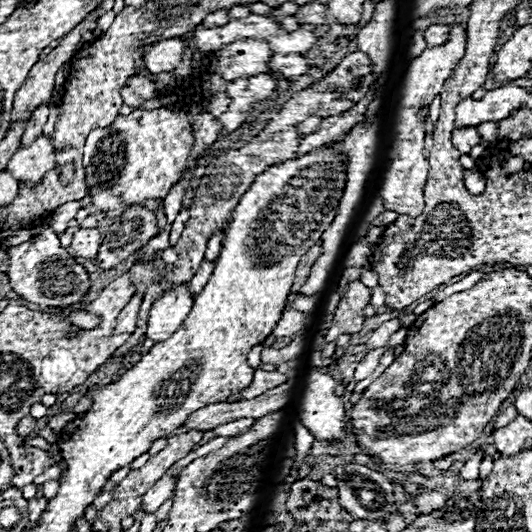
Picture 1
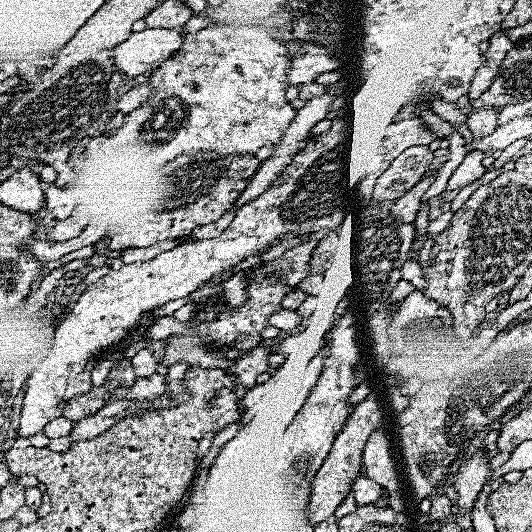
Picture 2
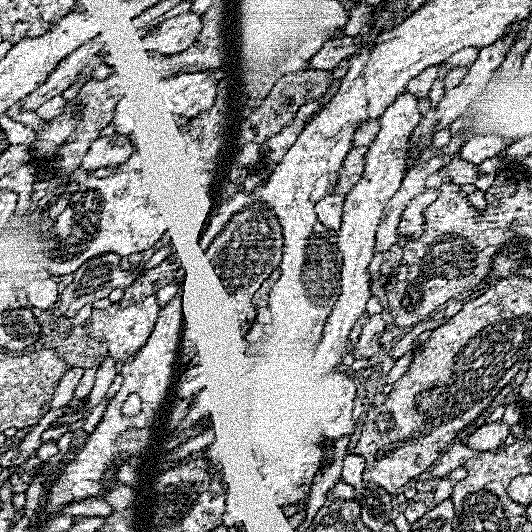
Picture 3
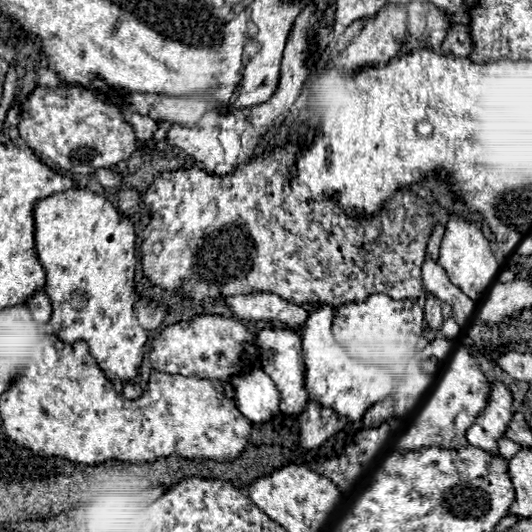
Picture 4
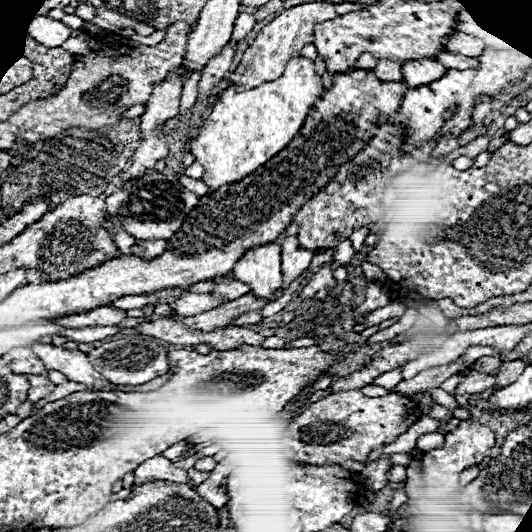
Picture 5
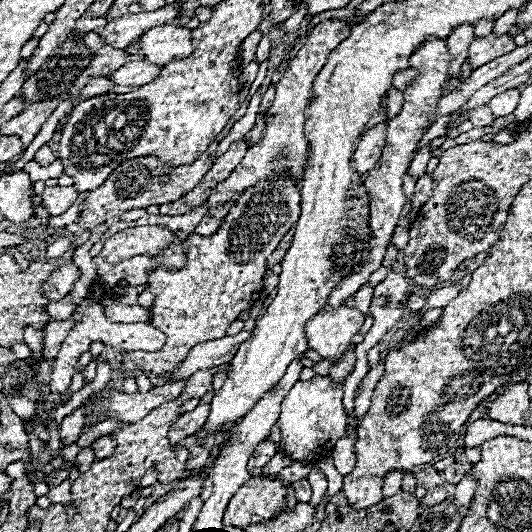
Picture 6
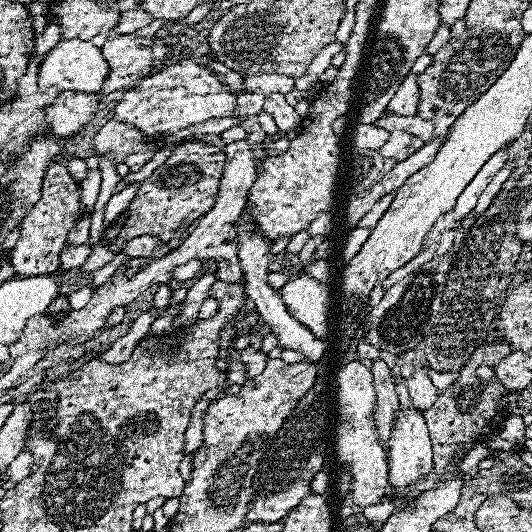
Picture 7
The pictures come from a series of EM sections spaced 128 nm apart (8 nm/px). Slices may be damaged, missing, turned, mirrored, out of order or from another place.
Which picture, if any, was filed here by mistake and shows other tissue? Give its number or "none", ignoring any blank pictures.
4

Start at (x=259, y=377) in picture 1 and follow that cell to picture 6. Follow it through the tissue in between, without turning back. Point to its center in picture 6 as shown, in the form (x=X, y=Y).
(x=142, y=445)

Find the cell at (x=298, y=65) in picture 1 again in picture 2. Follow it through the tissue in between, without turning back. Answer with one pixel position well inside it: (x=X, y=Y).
(x=310, y=90)

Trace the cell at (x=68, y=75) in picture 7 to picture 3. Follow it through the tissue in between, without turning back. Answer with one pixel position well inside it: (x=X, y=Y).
(x=194, y=94)

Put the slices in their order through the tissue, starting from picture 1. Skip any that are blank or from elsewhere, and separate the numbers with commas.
1, 3, 6, 2, 5, 7

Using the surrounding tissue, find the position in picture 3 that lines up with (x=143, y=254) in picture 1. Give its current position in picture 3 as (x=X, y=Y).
(x=106, y=303)

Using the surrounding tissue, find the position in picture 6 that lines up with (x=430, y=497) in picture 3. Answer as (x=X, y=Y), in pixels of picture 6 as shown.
(x=457, y=476)

